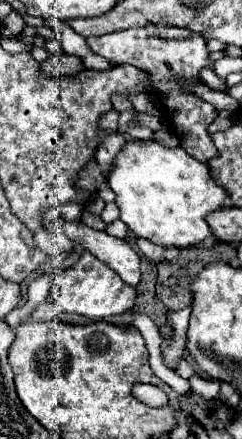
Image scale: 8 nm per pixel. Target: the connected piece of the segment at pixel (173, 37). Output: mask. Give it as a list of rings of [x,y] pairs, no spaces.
[[[145,26],[145,28],[129,28],[121,32],[103,34],[101,38],[87,38],[87,44],[91,50],[103,58],[107,58],[111,64],[131,64],[139,68],[141,72],[149,74],[151,86],[155,92],[163,94],[161,110],[165,114],[165,120],[169,122],[171,130],[179,138],[179,146],[185,148],[187,154],[197,158],[199,162],[209,162],[211,158],[219,156],[217,148],[211,140],[211,134],[207,132],[209,124],[215,120],[217,110],[209,106],[209,102],[201,100],[195,94],[187,94],[183,90],[185,82],[203,82],[199,78],[199,72],[203,68],[213,70],[213,62],[209,60],[207,40],[201,34],[195,34],[187,28],[173,28],[173,26]]]

